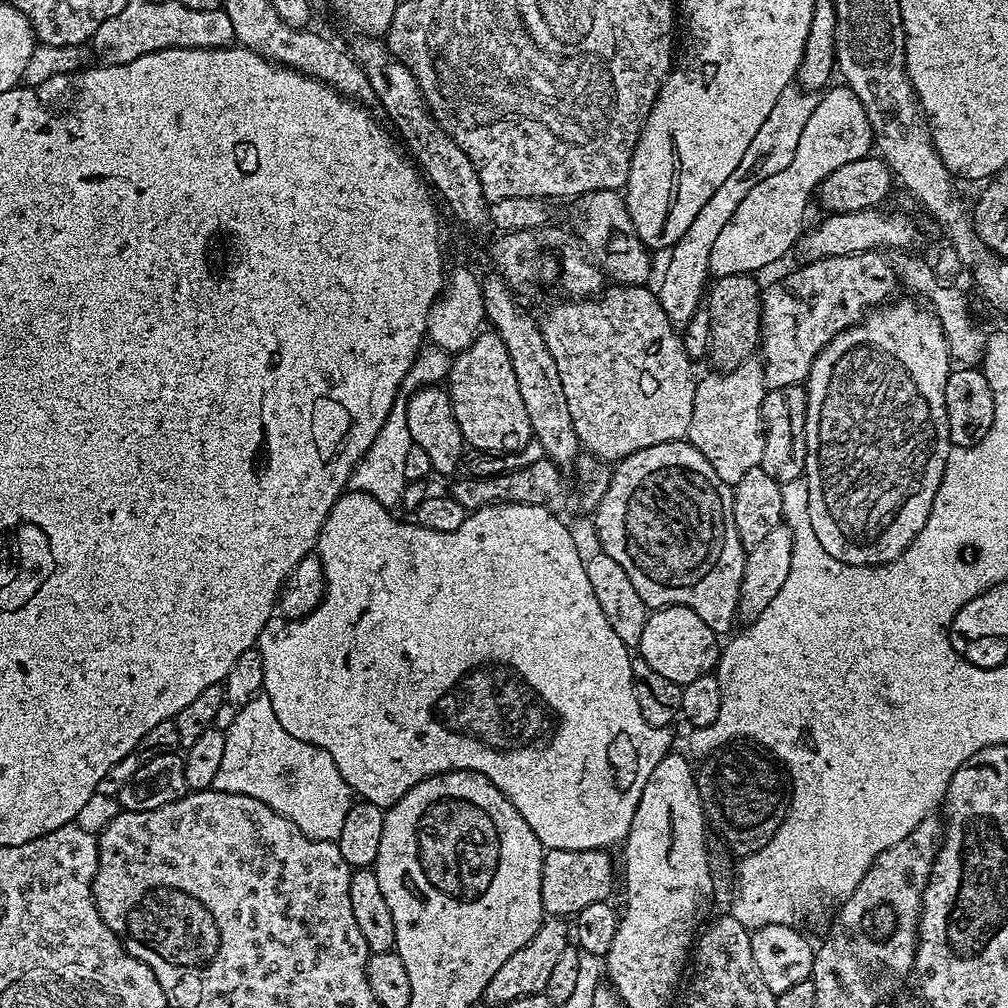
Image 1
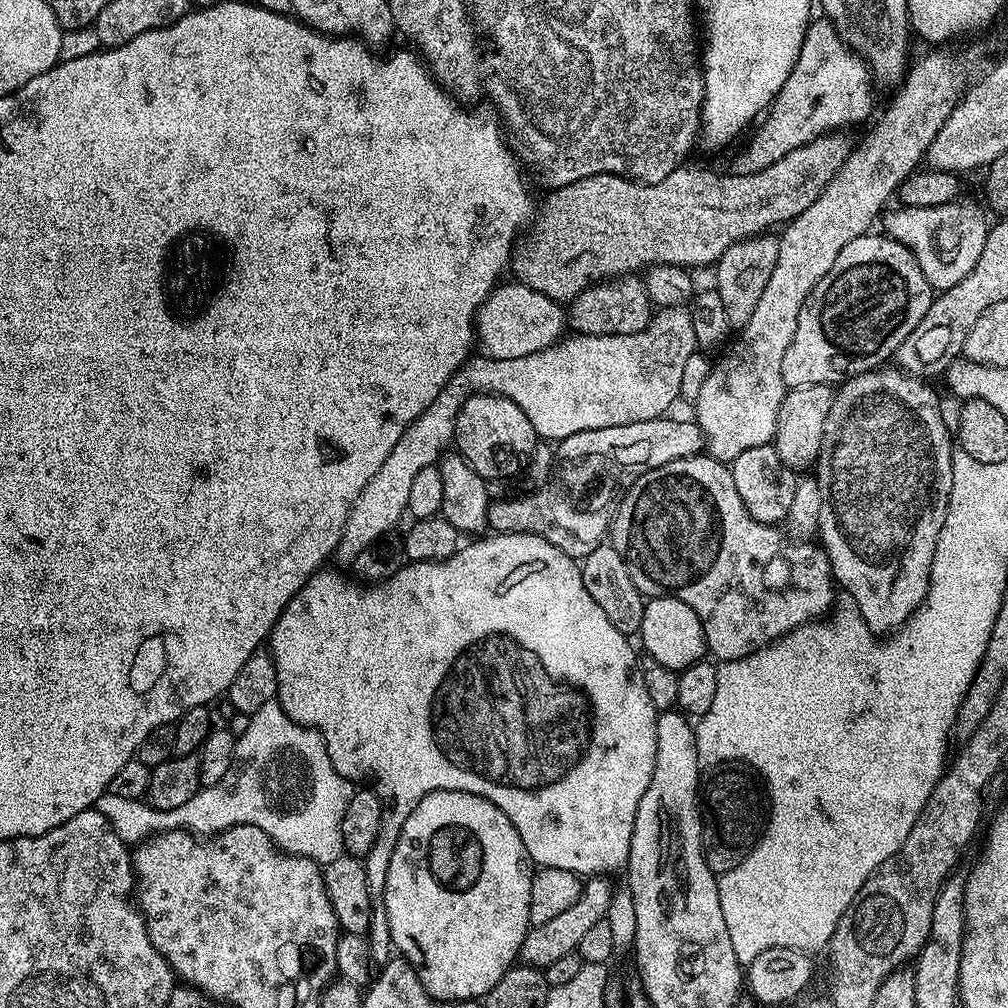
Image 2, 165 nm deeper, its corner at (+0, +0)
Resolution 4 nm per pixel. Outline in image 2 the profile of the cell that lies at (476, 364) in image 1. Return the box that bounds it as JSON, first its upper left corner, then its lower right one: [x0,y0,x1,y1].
[455,396,538,482]

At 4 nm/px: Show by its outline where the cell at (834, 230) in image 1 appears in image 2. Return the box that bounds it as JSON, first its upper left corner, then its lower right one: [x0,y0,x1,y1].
[883,201,990,292]

